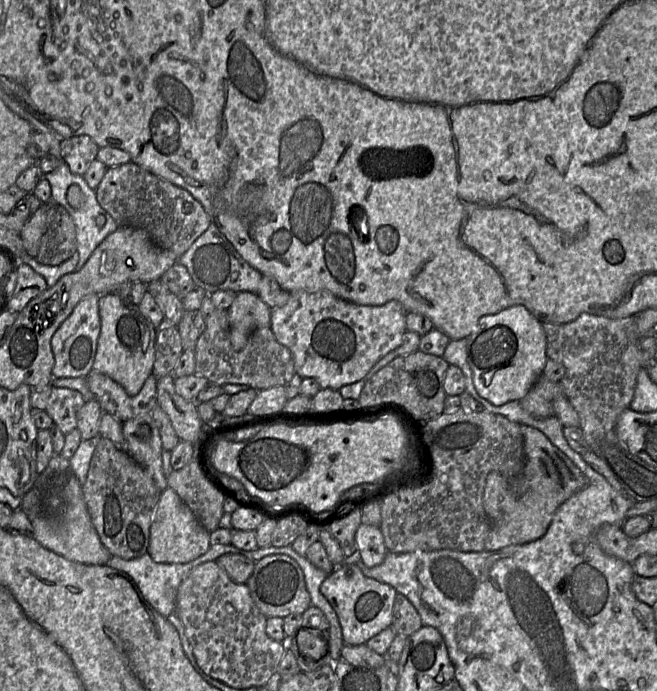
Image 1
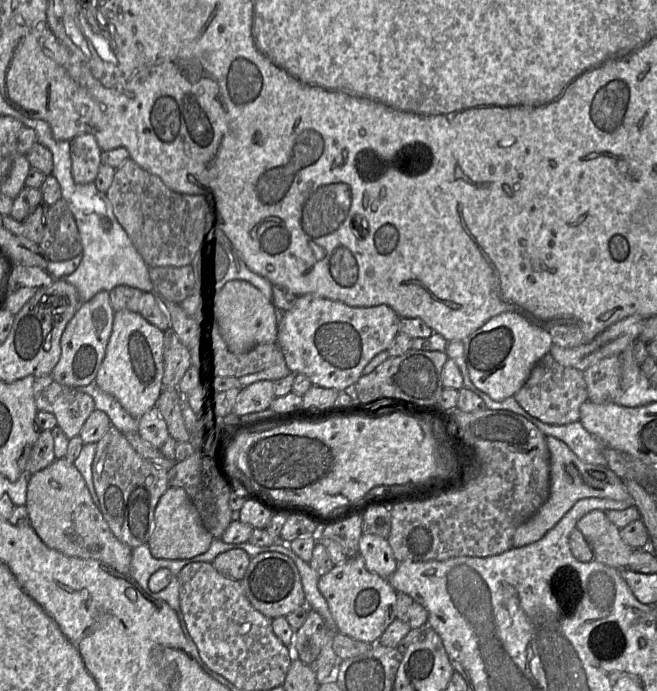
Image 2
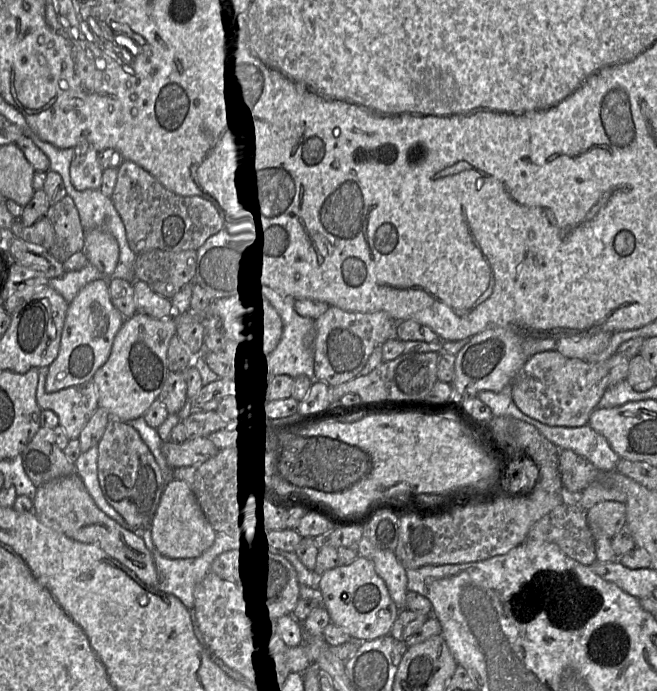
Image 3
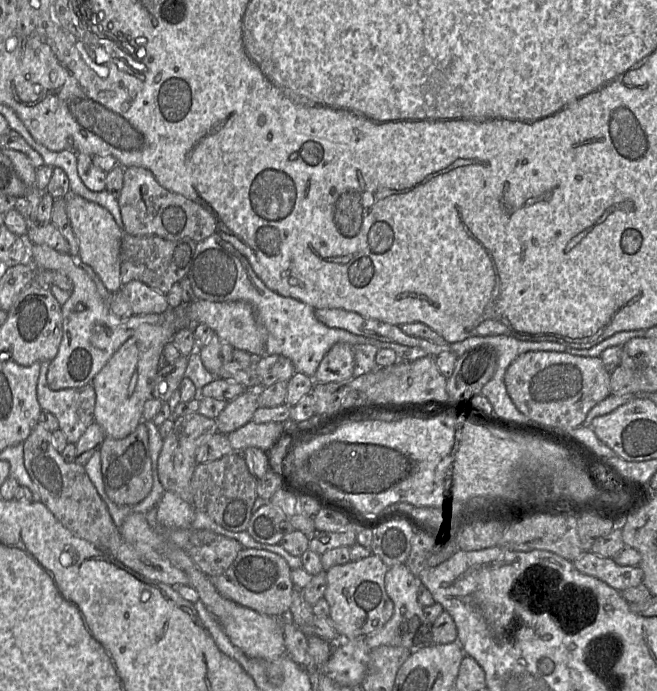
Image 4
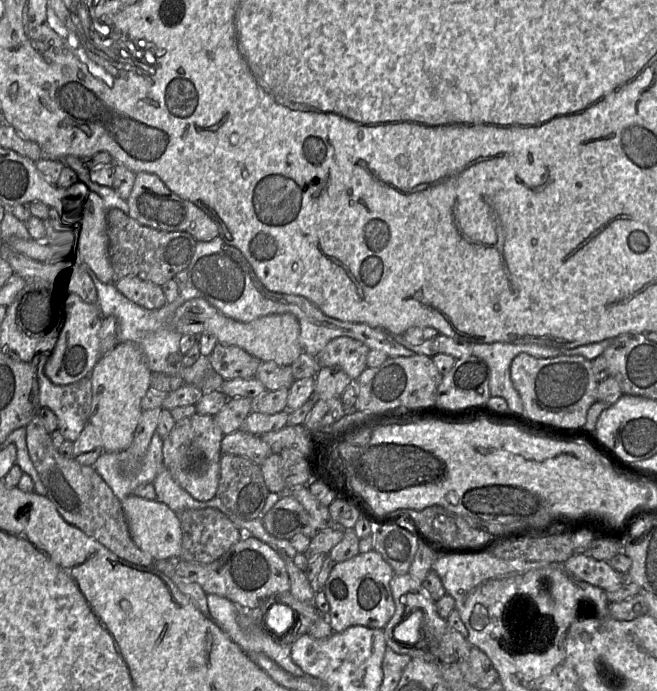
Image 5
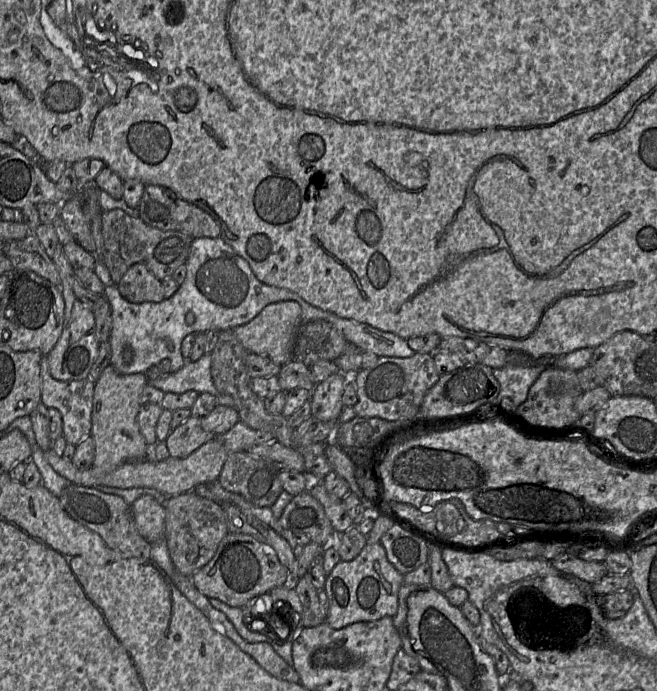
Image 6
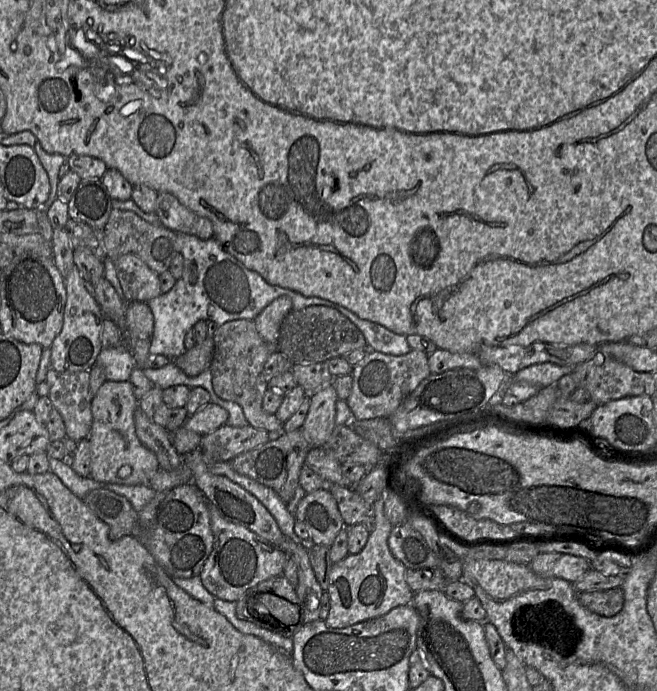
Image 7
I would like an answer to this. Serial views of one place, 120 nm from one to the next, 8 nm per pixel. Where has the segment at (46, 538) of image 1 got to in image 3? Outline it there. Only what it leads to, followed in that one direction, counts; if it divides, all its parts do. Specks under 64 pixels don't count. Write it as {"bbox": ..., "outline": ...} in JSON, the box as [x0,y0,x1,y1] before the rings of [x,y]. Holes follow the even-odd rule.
{"bbox":[33,475,158,586],"outline":[[[77,475],[58,478],[37,487],[33,499],[33,512],[46,526],[67,537],[85,544],[97,545],[110,557],[116,559],[148,586],[155,586],[158,574],[151,552],[138,531],[121,527],[110,519],[94,503],[81,478]]]}

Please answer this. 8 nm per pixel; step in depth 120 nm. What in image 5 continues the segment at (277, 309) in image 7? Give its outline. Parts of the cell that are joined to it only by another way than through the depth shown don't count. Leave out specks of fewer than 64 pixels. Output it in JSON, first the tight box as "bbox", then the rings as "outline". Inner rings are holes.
{"bbox":[173,298,303,366],"outline":[[[194,298],[177,308],[173,317],[173,328],[182,335],[213,334],[218,343],[238,346],[261,362],[290,366],[303,353],[299,342],[300,325],[291,313],[271,314],[242,323],[226,317],[205,299]]]}

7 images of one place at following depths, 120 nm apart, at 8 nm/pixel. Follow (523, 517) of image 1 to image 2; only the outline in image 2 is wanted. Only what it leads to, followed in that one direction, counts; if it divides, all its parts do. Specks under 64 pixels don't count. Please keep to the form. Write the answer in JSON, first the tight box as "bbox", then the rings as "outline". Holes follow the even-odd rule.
{"bbox":[512,436,632,548],"outline":[[[546,436],[546,443],[550,453],[549,497],[530,519],[516,529],[512,539],[512,547],[514,548],[540,540],[580,499],[596,497],[619,501],[632,500],[624,480],[609,467],[582,461],[564,442],[555,437]]]}

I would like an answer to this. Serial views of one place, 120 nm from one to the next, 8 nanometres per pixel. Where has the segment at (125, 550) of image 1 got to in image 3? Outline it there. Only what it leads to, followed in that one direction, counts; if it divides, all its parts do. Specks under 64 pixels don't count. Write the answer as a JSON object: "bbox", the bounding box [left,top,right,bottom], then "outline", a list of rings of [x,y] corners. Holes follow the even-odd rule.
{"bbox":[97,419,166,530],"outline":[[[110,419],[97,447],[97,475],[104,498],[122,516],[129,530],[149,527],[166,479],[148,446],[129,423]]]}

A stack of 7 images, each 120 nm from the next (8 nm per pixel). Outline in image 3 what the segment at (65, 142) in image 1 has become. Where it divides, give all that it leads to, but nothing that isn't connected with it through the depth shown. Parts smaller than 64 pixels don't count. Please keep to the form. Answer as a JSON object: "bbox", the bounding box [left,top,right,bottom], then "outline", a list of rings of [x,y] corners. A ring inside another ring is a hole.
{"bbox":[69,141,104,191],"outline":[[[82,141],[74,147],[69,172],[70,181],[75,189],[79,191],[100,189],[104,169],[99,154],[88,141]]]}

